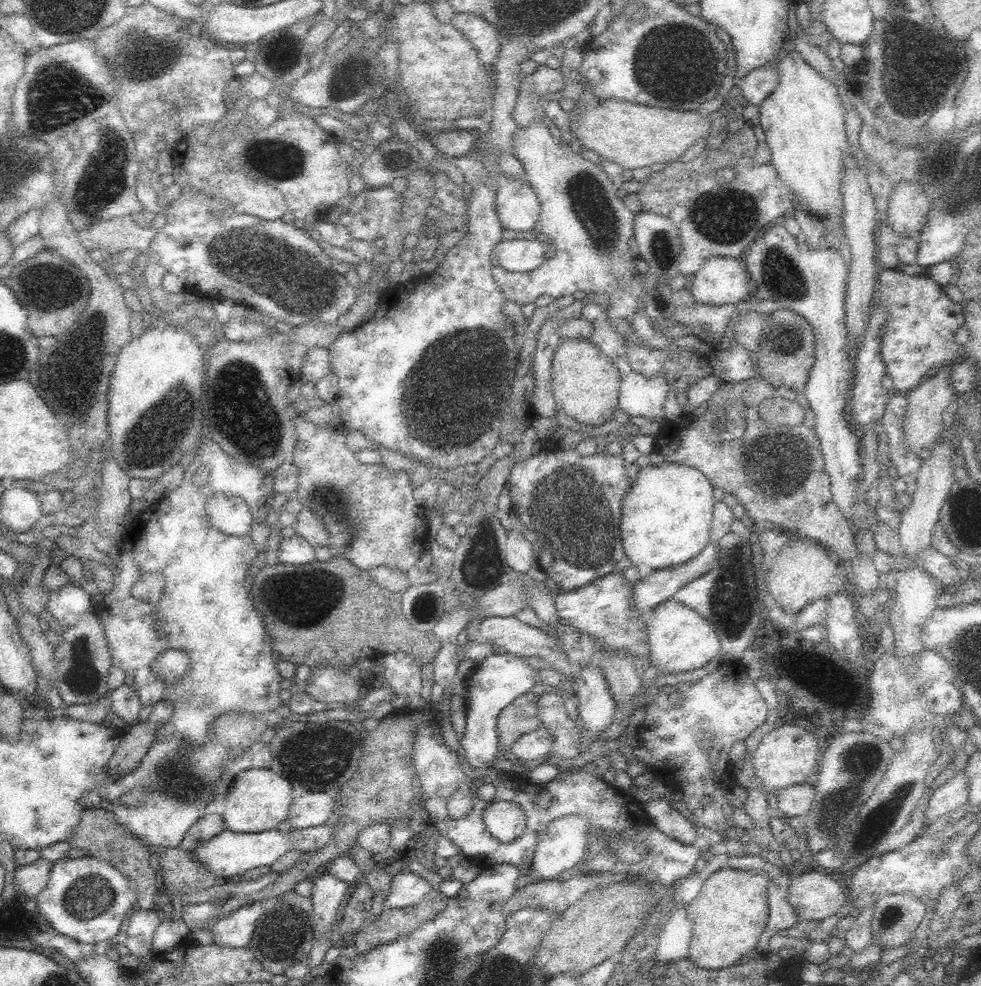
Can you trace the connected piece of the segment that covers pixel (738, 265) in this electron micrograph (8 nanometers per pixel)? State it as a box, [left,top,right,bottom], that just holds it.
[688,257,751,306]

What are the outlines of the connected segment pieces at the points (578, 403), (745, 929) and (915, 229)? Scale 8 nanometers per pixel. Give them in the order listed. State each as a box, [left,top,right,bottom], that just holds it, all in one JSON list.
[[551,338,620,428],[683,868,770,970],[883,182,932,236]]

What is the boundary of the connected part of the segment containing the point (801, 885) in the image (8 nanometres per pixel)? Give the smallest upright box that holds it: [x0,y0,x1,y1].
[788,871,846,920]

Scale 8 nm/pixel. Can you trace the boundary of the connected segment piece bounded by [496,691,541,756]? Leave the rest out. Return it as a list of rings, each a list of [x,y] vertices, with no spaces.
[[[532,691],[523,694],[516,698],[512,704],[508,704],[502,712],[500,712],[497,718],[497,733],[498,733],[498,745],[502,750],[501,756],[506,756],[508,750],[513,747],[514,743],[523,734],[528,734],[532,732],[538,725],[541,724],[540,719],[538,719],[538,705],[537,697]]]

